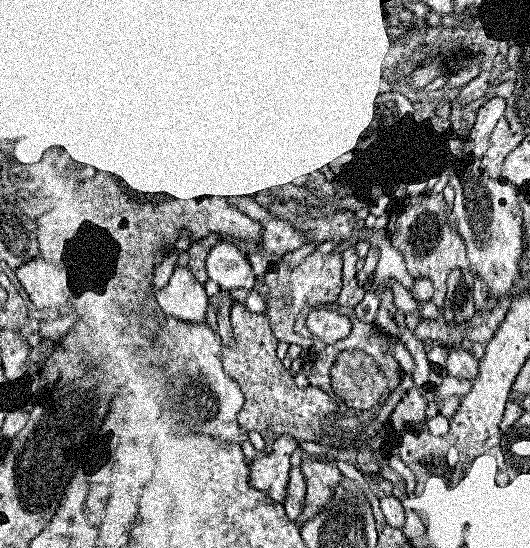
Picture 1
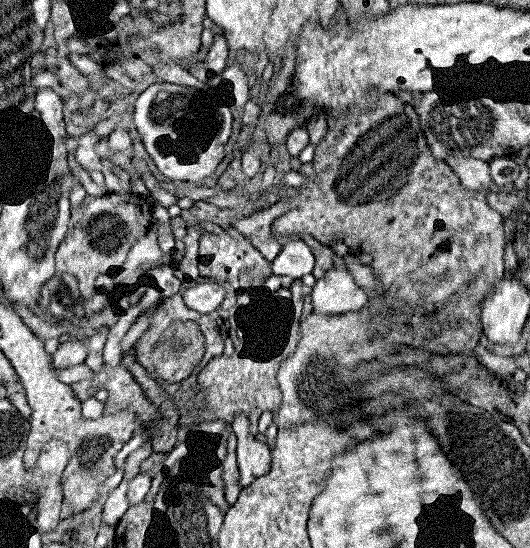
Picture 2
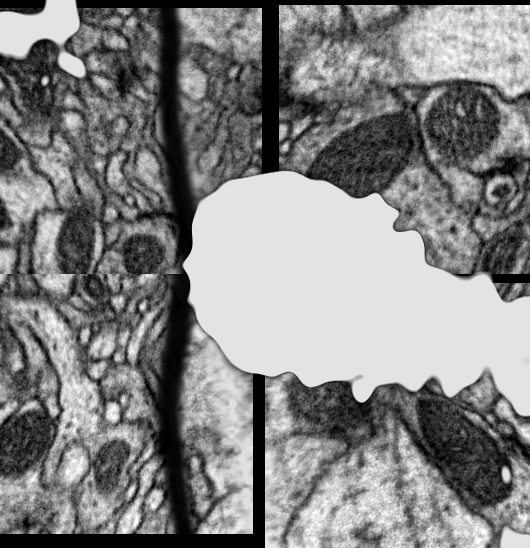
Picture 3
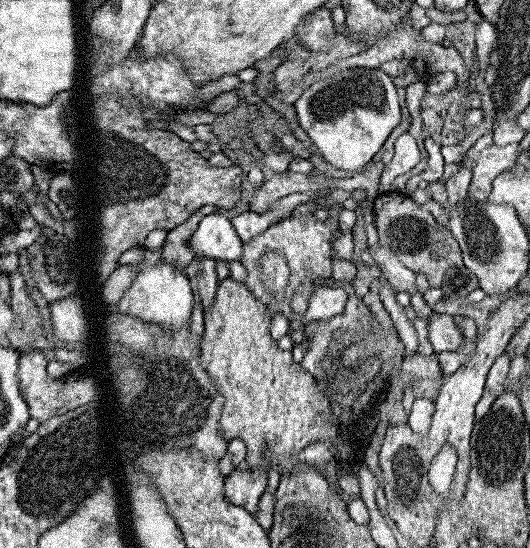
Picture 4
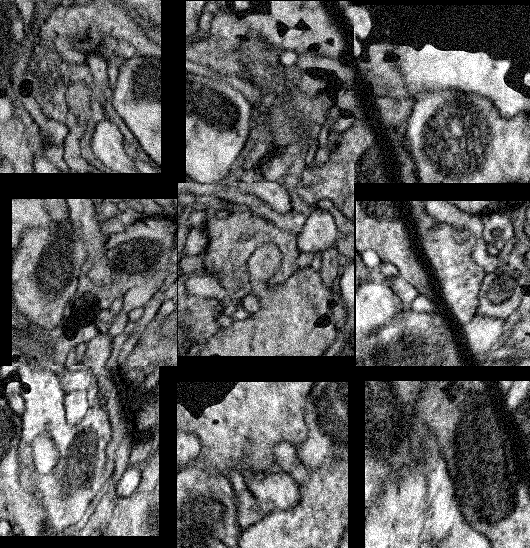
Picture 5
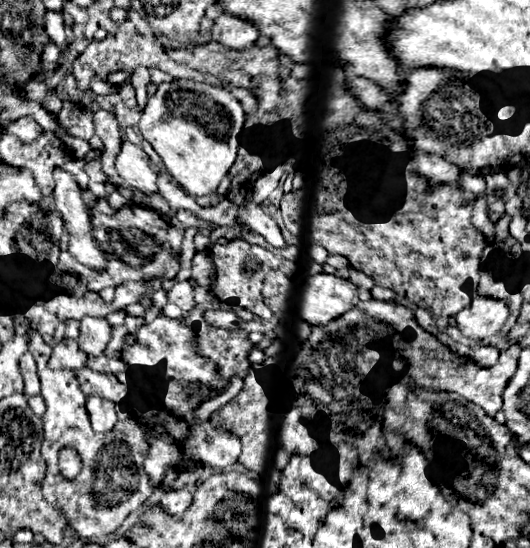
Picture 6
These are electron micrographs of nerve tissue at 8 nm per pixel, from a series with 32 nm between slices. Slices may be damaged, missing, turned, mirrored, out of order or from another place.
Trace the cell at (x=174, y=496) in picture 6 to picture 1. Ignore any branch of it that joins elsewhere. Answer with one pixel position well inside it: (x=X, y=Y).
(x=391, y=507)

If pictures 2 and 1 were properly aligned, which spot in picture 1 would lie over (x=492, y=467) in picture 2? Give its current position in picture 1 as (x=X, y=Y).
(x=55, y=454)

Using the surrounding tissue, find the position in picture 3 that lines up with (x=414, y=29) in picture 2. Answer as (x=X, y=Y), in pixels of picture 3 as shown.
(x=425, y=24)

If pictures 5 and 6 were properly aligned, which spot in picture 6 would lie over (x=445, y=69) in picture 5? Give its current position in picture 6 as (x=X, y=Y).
(x=447, y=54)

